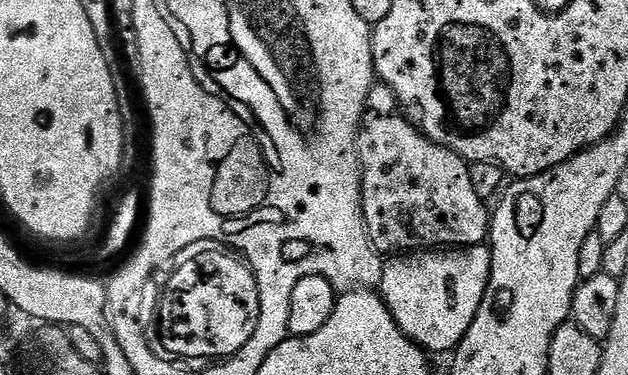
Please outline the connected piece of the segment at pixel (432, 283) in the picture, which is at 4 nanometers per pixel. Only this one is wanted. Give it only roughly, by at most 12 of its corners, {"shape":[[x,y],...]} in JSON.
{"shape":[[491,248],[384,266],[378,292],[429,354],[451,354],[484,298]]}

